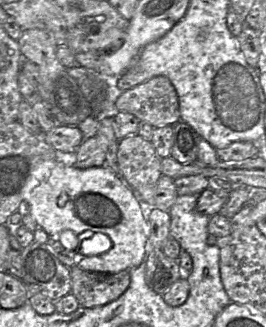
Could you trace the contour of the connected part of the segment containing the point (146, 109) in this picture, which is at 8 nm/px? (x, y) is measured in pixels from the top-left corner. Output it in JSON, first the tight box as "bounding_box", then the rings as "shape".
{"bounding_box":[116,76,180,127],"shape":[[[165,76],[123,91],[116,101],[118,112],[128,112],[152,127],[173,126],[180,121],[177,92]]]}

